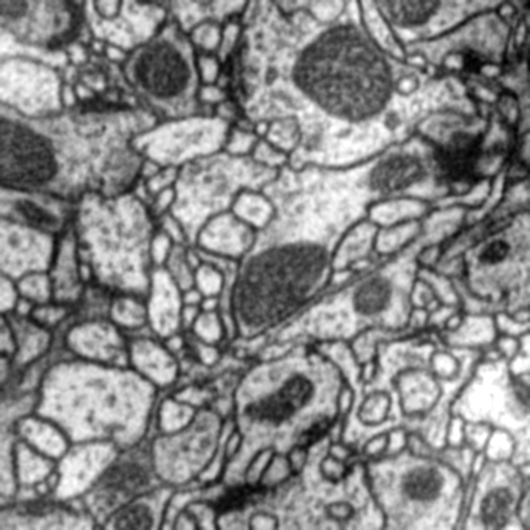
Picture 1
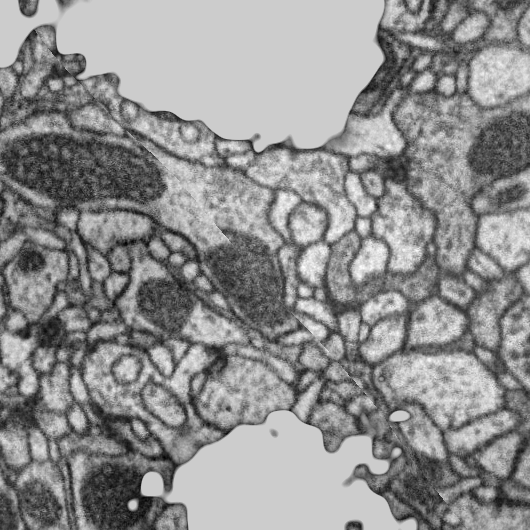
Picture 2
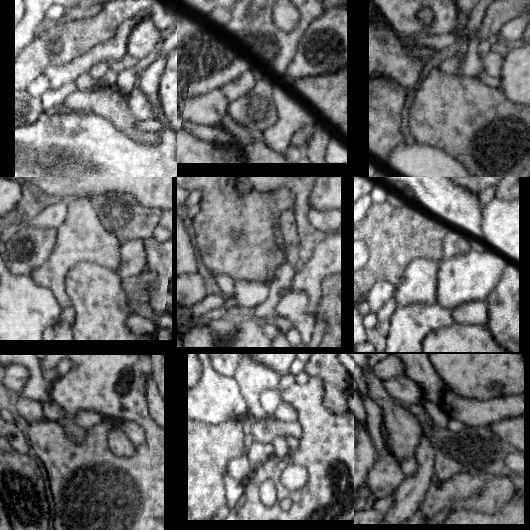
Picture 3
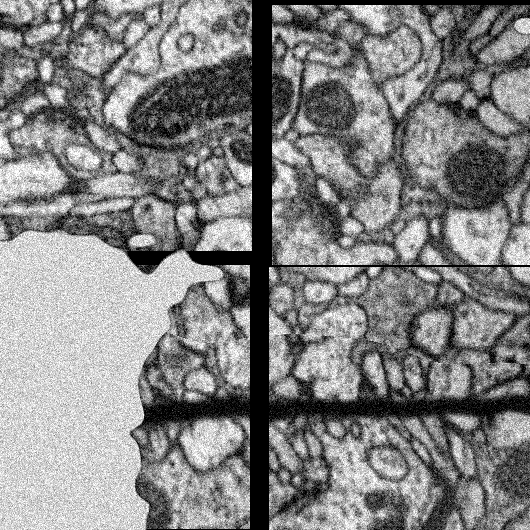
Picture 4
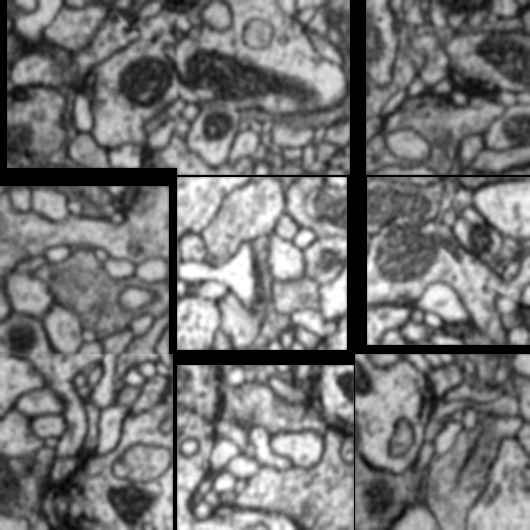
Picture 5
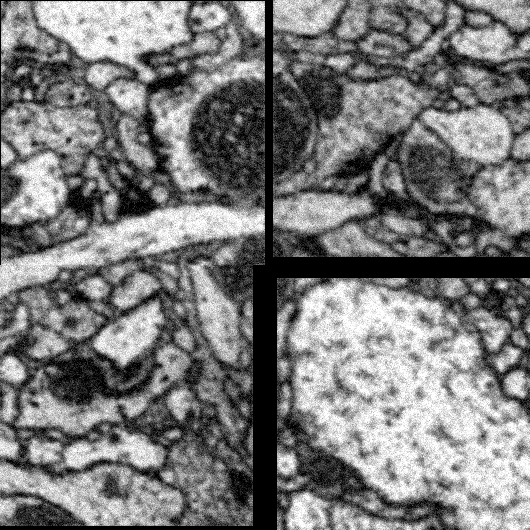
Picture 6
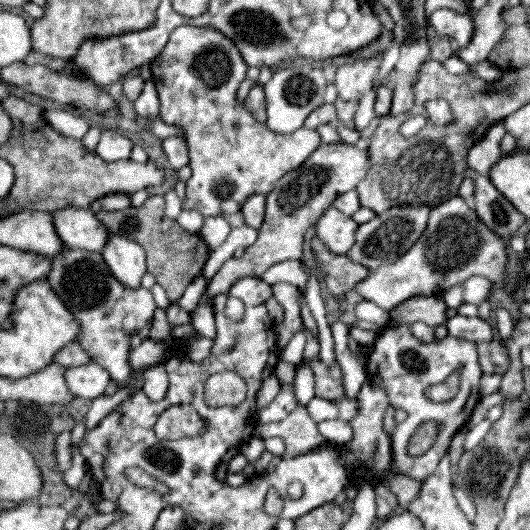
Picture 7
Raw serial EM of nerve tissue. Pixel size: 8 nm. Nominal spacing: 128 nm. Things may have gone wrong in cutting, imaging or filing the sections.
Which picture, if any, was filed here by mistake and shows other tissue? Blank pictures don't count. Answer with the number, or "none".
6

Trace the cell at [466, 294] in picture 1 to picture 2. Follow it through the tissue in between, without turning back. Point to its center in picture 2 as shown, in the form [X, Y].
[97, 299]

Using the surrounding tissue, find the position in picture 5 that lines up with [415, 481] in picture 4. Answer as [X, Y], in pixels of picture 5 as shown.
[111, 488]

